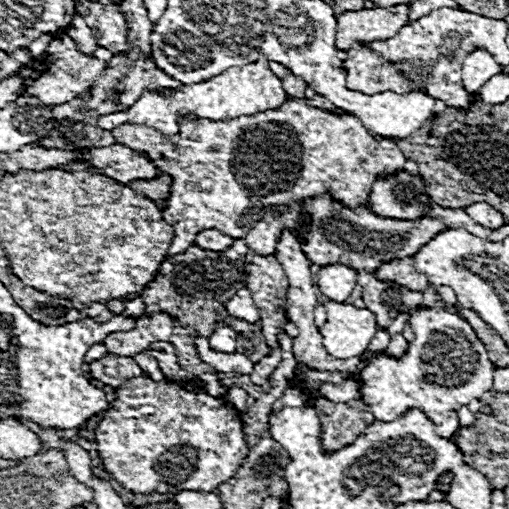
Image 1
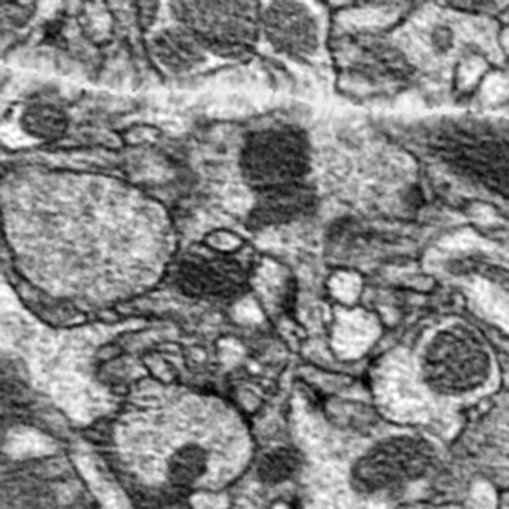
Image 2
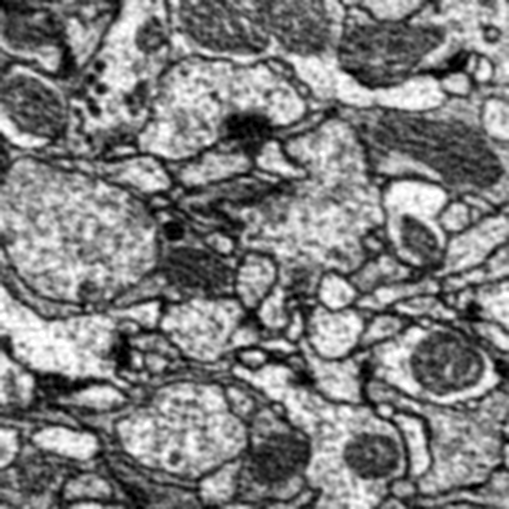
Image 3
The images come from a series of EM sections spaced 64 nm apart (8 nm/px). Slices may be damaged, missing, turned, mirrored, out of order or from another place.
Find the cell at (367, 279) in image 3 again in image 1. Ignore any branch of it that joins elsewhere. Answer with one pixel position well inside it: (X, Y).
(403, 271)

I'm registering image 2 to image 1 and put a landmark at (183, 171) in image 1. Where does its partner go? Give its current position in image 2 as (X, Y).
(191, 173)

